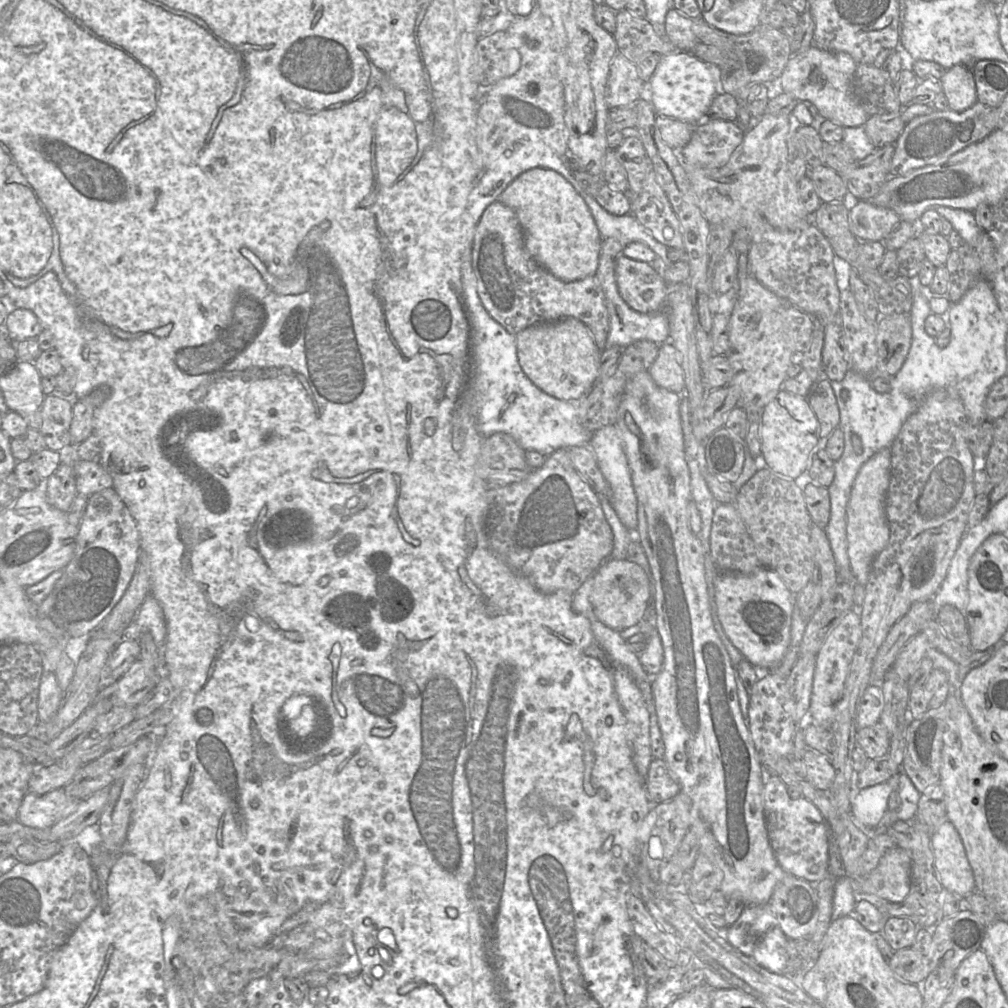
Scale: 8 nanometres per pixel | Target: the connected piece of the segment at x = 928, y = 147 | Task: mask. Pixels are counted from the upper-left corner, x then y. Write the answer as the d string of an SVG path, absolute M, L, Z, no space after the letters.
M979 101L963 112L948 108L915 117L905 125L895 142L889 169L890 177L902 176L914 169L944 162L956 152L990 135L996 129L997 118L997 107L987 106Z

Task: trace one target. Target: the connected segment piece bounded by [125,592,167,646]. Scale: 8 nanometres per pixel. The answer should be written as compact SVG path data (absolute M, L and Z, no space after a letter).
M149 593L142 603L135 620L127 630L126 637L138 640L143 633L149 632L159 646L163 646L167 635L167 626L160 603Z

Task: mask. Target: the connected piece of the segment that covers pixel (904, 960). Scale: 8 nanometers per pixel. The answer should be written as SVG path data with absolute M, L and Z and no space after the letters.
M911 947L894 952L888 965L906 982L921 985L931 973L926 957Z

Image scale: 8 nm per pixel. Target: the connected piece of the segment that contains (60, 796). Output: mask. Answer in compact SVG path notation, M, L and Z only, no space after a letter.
M63 789L43 795L27 793L19 807L17 820L29 828L49 830L75 812L80 802L67 796Z

